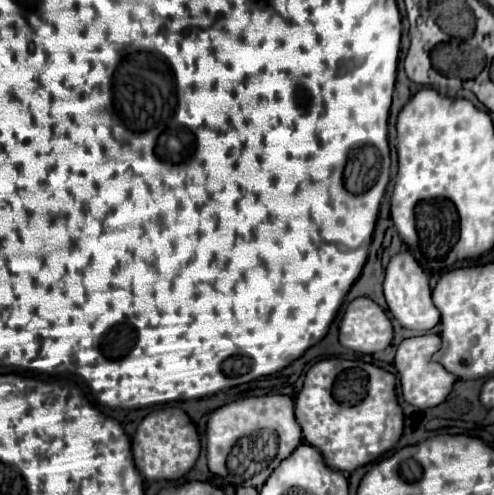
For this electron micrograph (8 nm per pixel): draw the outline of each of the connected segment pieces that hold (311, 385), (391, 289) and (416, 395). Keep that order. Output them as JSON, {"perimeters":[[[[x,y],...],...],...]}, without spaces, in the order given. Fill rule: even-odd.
{"perimeters":[[[[336,357],[314,363],[306,373],[302,391],[296,397],[296,421],[302,427],[304,439],[310,445],[318,447],[328,467],[340,469],[344,473],[350,473],[356,467],[378,459],[382,453],[390,451],[398,443],[404,429],[404,417],[396,401],[394,387],[396,377],[372,363],[352,363]],[[356,363],[362,363],[366,373],[360,369],[362,365]],[[340,367],[350,369],[344,369],[340,373]]],[[[398,251],[388,261],[384,269],[384,297],[396,321],[406,329],[426,331],[426,329],[432,329],[440,321],[440,311],[436,309],[430,297],[430,285],[428,285],[426,273],[408,251]]],[[[426,333],[426,335],[416,335],[416,337],[408,337],[398,345],[396,357],[394,357],[394,365],[398,369],[400,375],[400,387],[402,387],[402,397],[406,403],[418,407],[418,409],[426,409],[426,407],[434,407],[438,403],[442,403],[448,395],[448,391],[452,389],[452,383],[456,381],[456,377],[452,373],[448,373],[440,363],[436,363],[432,359],[432,353],[436,353],[440,347],[440,337],[434,333]]]]}

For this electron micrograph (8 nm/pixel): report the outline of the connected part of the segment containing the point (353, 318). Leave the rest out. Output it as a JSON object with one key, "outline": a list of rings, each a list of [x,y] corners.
{"outline":[[[356,297],[348,303],[338,333],[344,347],[366,355],[382,351],[394,337],[388,315],[368,297]]]}

